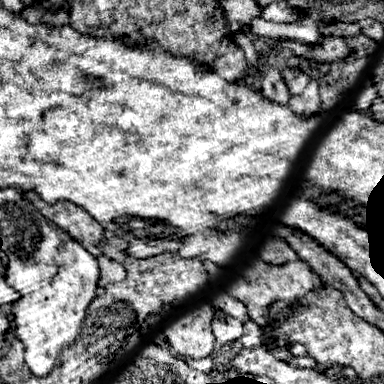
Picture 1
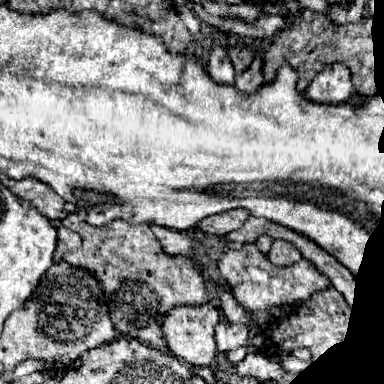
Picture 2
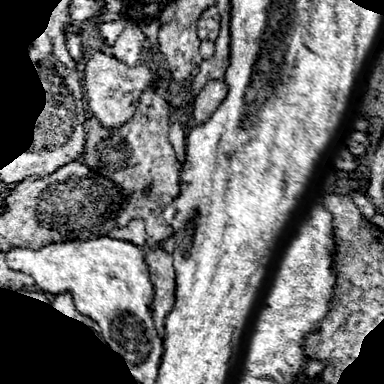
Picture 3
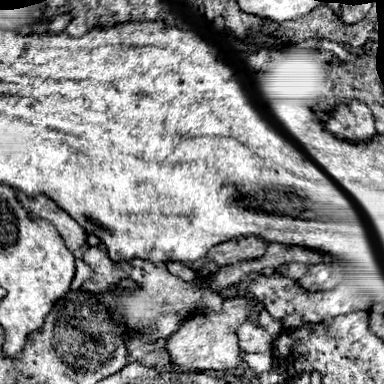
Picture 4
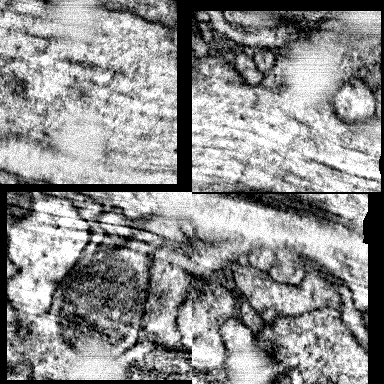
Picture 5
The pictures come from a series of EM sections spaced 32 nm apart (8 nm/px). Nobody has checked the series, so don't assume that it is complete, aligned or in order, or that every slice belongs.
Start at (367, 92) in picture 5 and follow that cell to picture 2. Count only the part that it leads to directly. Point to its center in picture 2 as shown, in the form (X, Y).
(333, 84)

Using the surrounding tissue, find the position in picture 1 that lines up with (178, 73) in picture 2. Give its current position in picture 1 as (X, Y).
(232, 94)

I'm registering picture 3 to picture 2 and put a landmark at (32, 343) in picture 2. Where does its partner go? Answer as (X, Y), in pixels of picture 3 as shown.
(26, 217)

